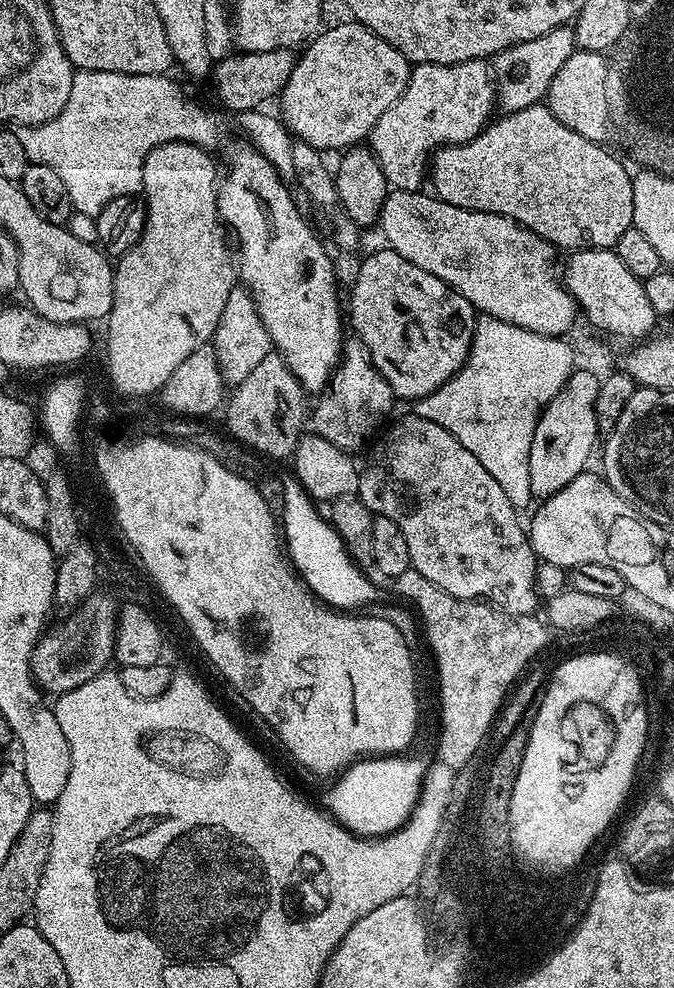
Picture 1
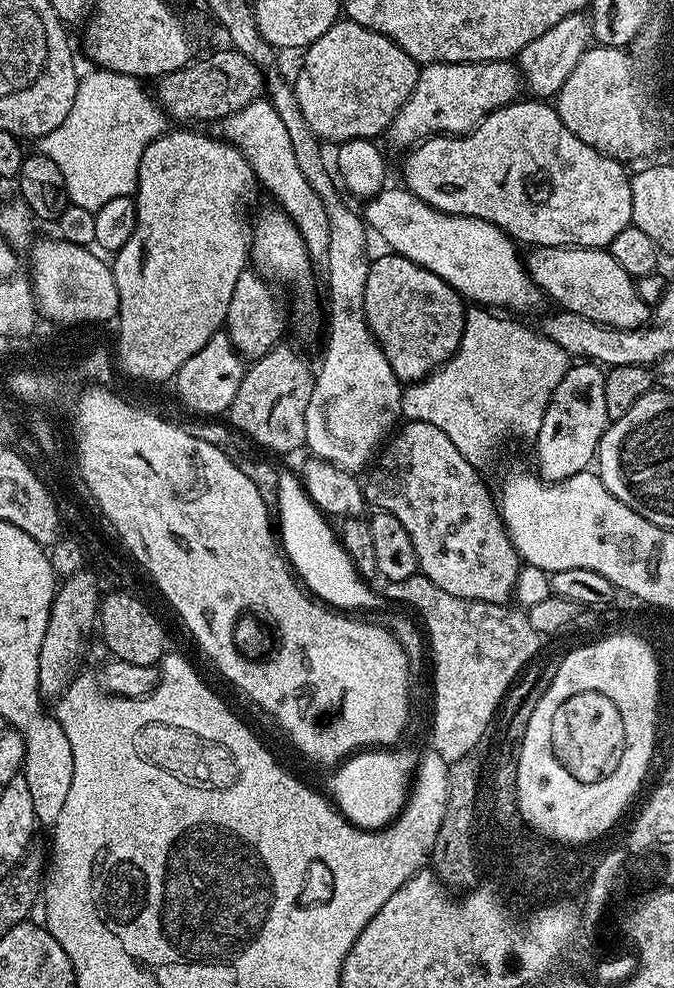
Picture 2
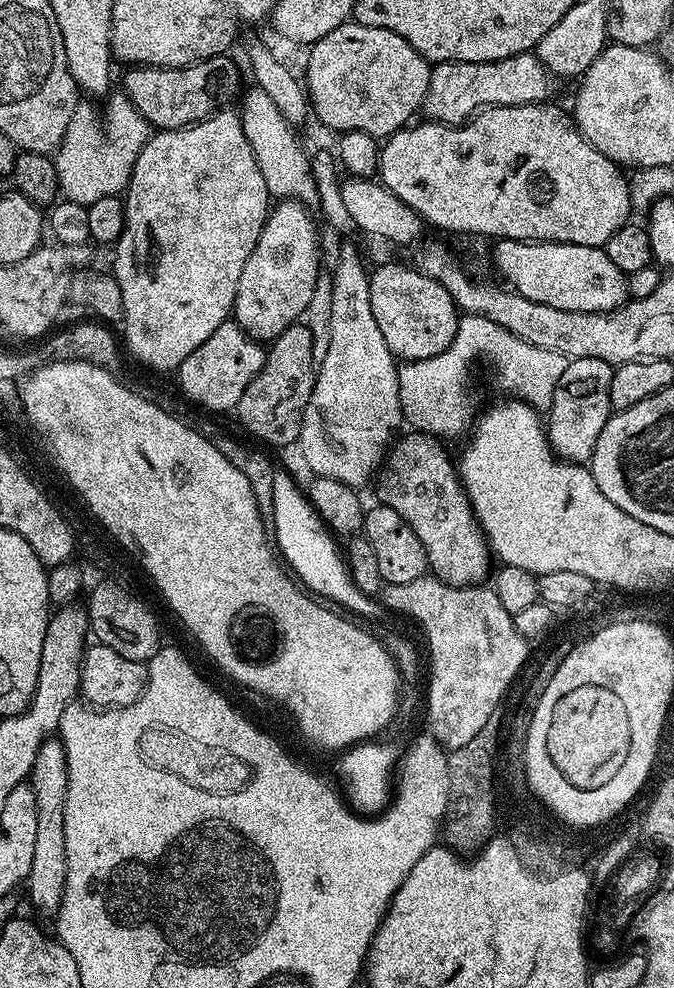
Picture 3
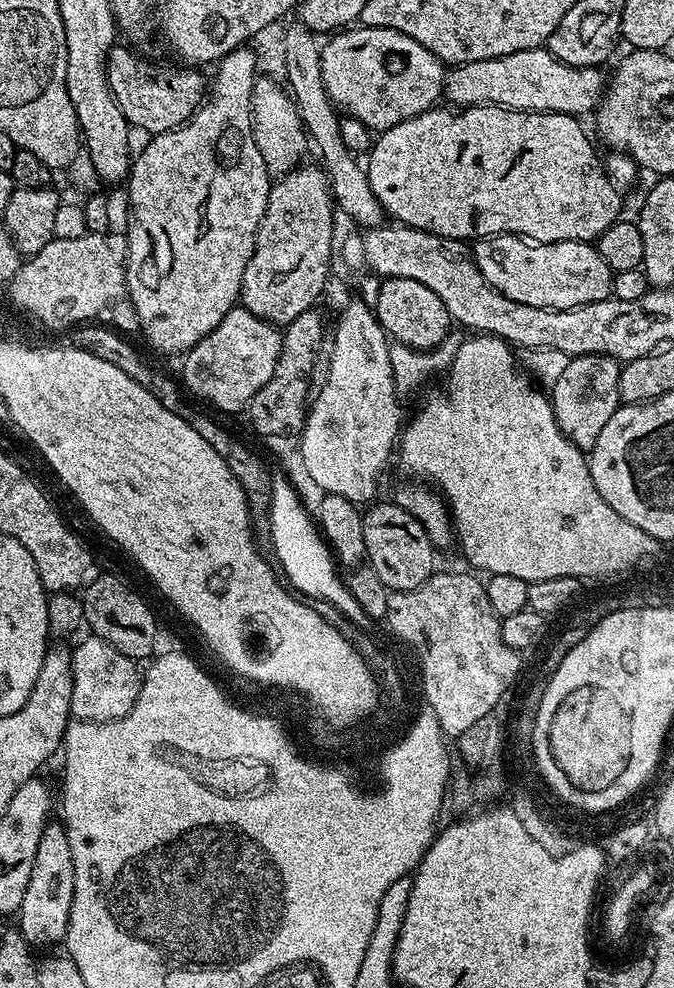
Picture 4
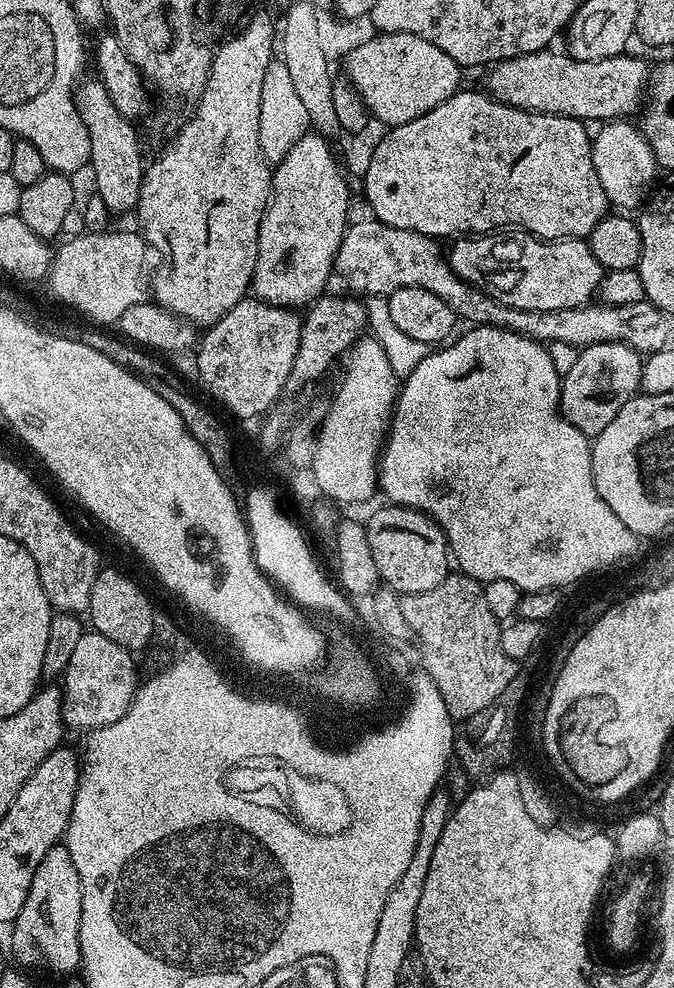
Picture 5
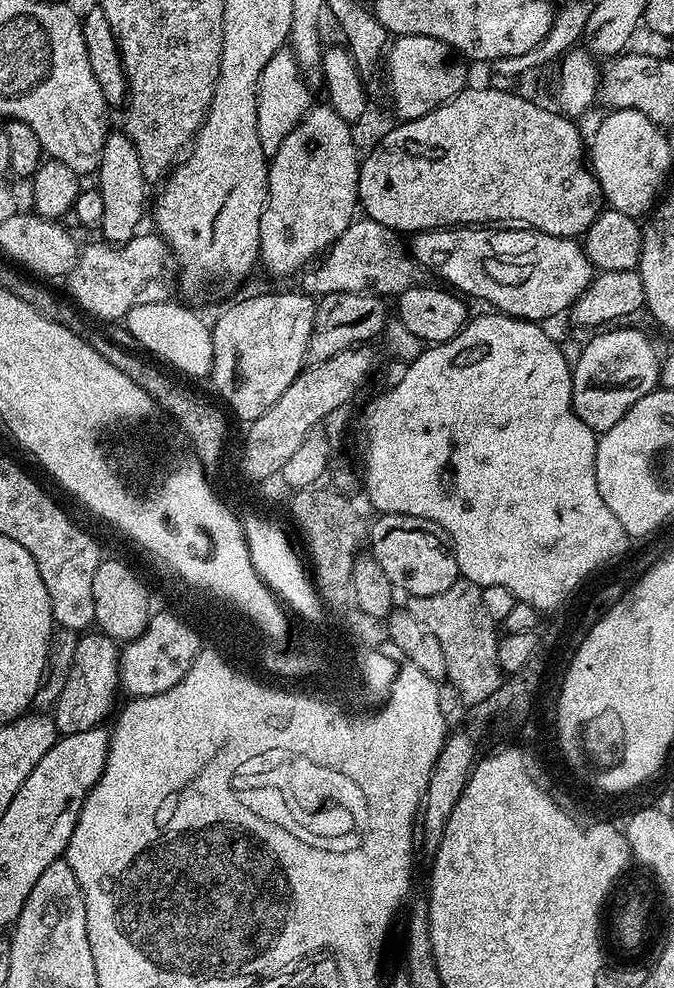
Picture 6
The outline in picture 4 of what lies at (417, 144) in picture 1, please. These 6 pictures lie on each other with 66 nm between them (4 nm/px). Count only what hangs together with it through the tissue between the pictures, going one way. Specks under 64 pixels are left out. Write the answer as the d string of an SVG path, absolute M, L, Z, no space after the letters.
M541 46L502 58L455 65L445 75L444 96L452 106L496 104L517 112L557 112L580 118L583 112L591 113L602 99L606 88L606 76L602 73L600 68L570 66Z

